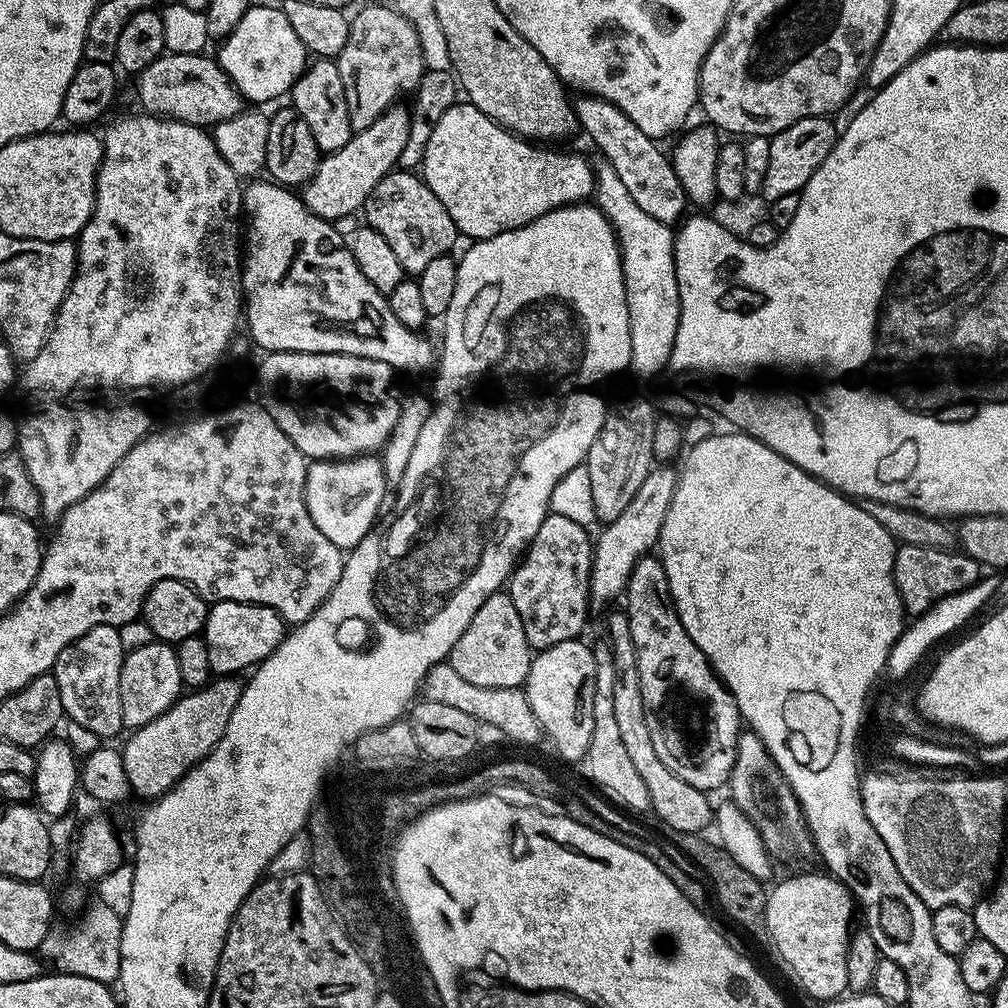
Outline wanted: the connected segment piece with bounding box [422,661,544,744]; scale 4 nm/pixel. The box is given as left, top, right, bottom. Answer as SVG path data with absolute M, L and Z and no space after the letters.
M444 661L434 665L424 676L422 694L425 699L457 707L464 714L470 714L477 723L488 723L497 726L505 739L520 744L534 744L543 739L540 724L530 710L529 702L523 689L508 687L480 687L458 676L450 662Z

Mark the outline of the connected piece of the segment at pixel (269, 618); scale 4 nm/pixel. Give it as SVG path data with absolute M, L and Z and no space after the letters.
M218 600L209 607L204 623L202 637L209 652L209 666L216 674L240 674L243 668L255 669L275 648L284 641L286 625L284 620L270 606L265 604L247 604L233 600Z

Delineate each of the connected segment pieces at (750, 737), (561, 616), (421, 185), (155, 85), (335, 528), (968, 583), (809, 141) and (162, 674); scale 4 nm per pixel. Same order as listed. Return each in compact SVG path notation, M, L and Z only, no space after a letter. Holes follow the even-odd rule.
M751 730L741 731L736 737L736 761L726 788L727 791L732 791L730 800L756 827L773 861L808 860L814 856L808 823L805 822L800 806L792 795L792 787L776 769L772 755L764 749L764 743Z
M549 514L545 516L538 534L510 573L506 584L508 597L522 618L529 648L539 650L558 646L558 642L577 639L590 613L588 602L588 572L592 568L593 541L588 540L587 527L570 518Z
M393 170L388 173L370 194L362 209L367 227L373 228L385 238L387 245L404 268L405 273L419 274L434 258L449 255L458 241L458 233L446 206L434 198L419 175Z
M164 53L163 56L160 56L158 59L151 63L150 66L146 68L146 70L140 72L137 75L136 80L138 80L136 84L136 98L139 104L143 107L141 108L147 115L154 115L154 116L162 116L165 119L172 119L178 121L184 121L190 125L198 125L203 128L214 128L218 124L221 124L224 121L229 121L230 118L236 117L240 112L245 109L246 101L241 93L234 87L233 83L230 82L229 76L222 71L219 61L217 59L212 59L207 57L206 54L192 54L192 53Z
M372 454L349 459L321 459L307 465L304 500L311 520L342 550L356 547L371 533L388 486L383 461ZM377 458L377 459L376 459Z
M900 544L892 573L905 613L915 618L931 610L940 599L976 585L982 576L982 565L960 550Z
M811 116L794 122L786 130L782 130L770 139L770 167L766 169L766 178L762 182L759 195L771 202L783 198L786 194L803 192L806 182L812 180L814 170L822 166L822 162L830 154L836 144L838 128L831 124L828 116Z
M153 642L129 651L124 657L120 675L122 698L122 722L124 728L135 730L154 722L182 695L182 683L178 670L176 649L171 644Z

